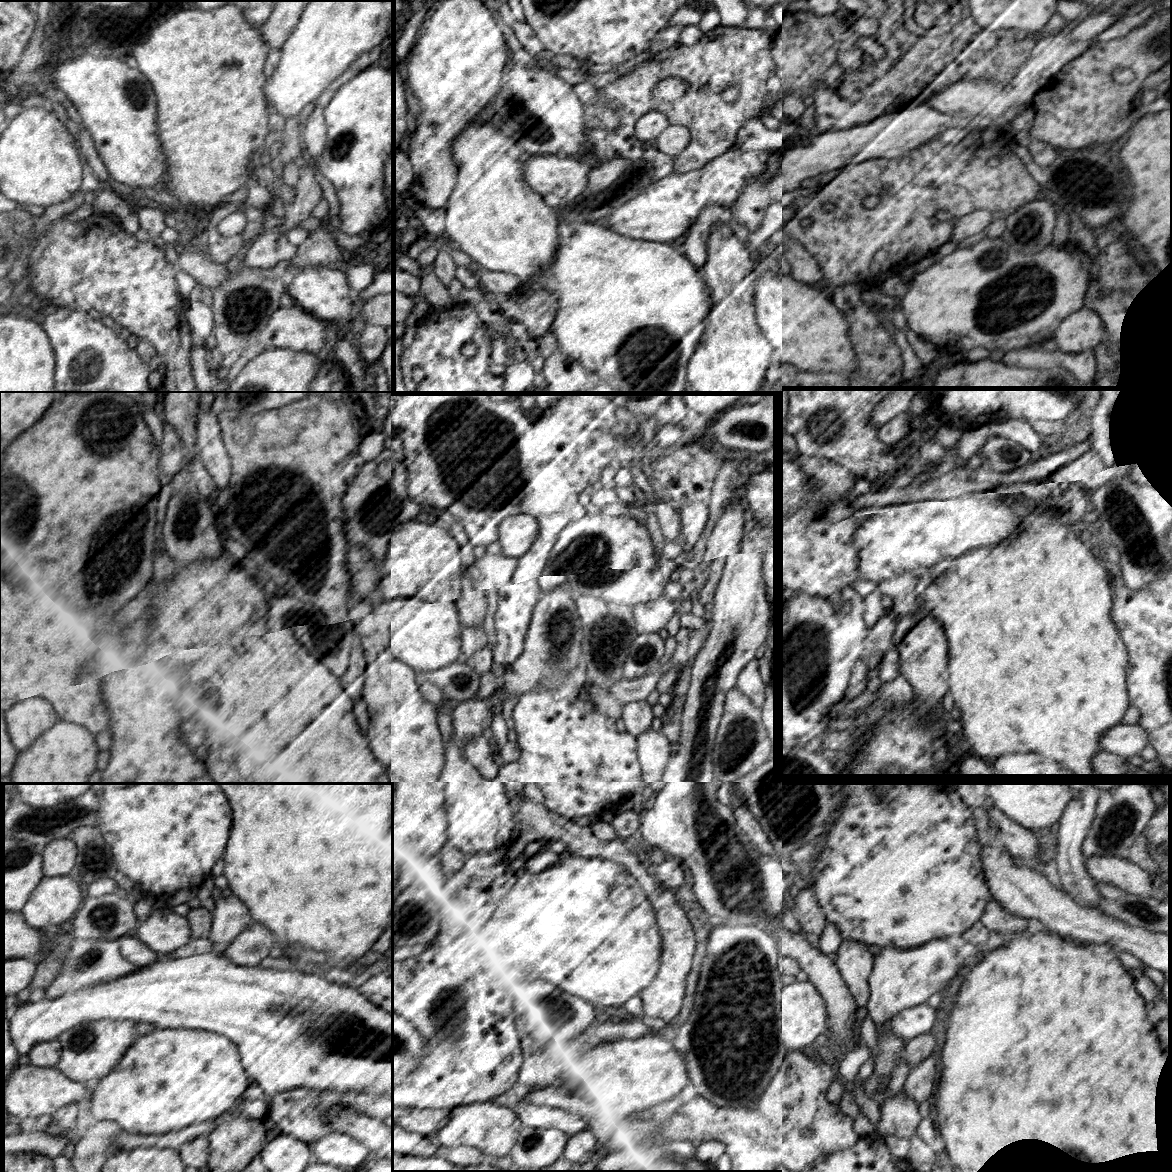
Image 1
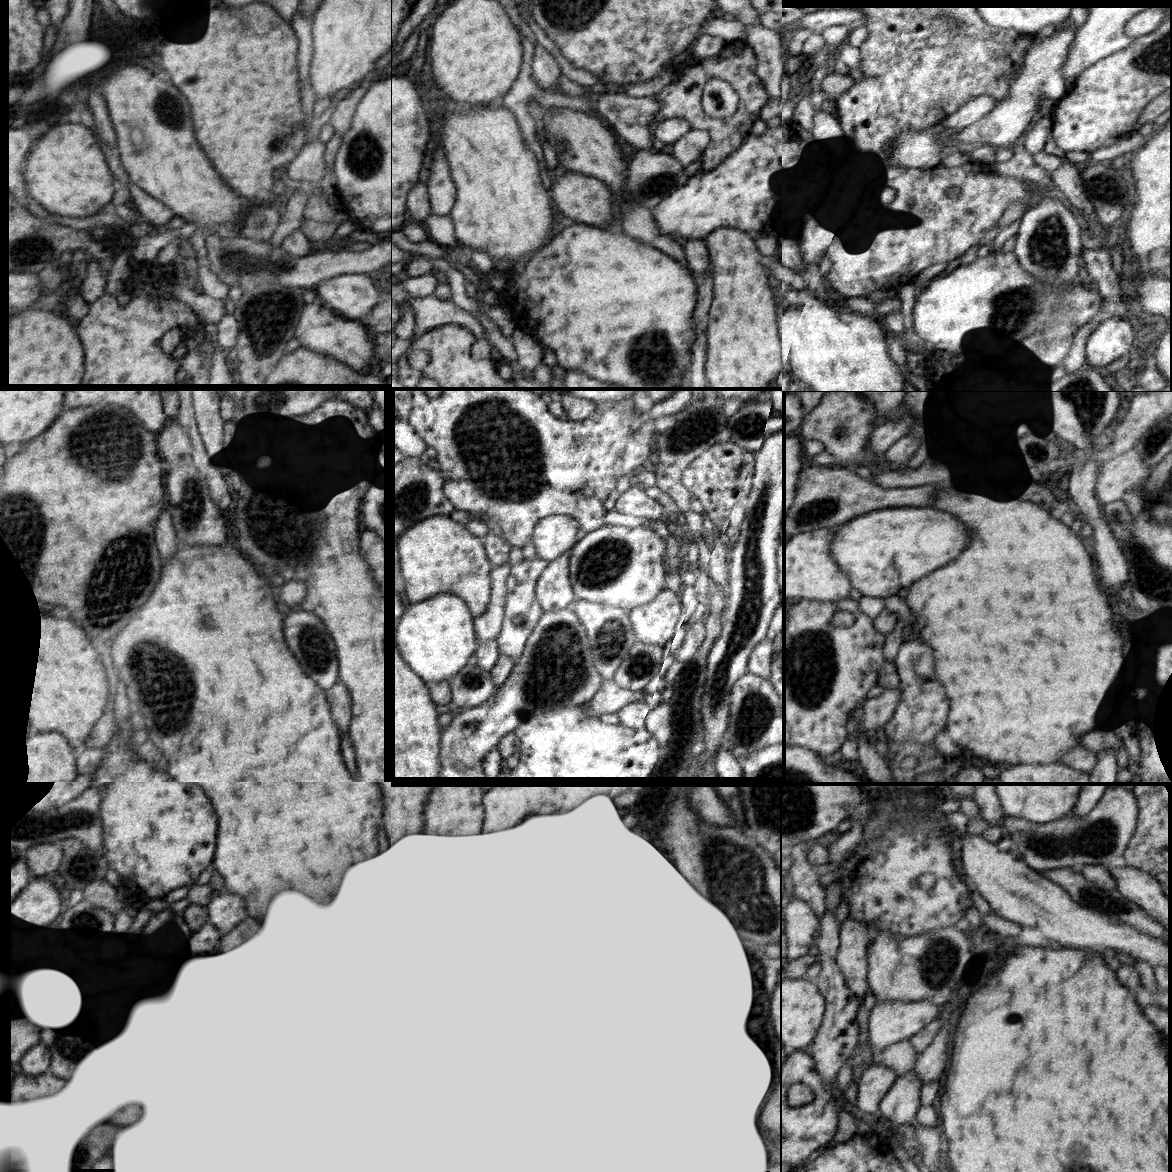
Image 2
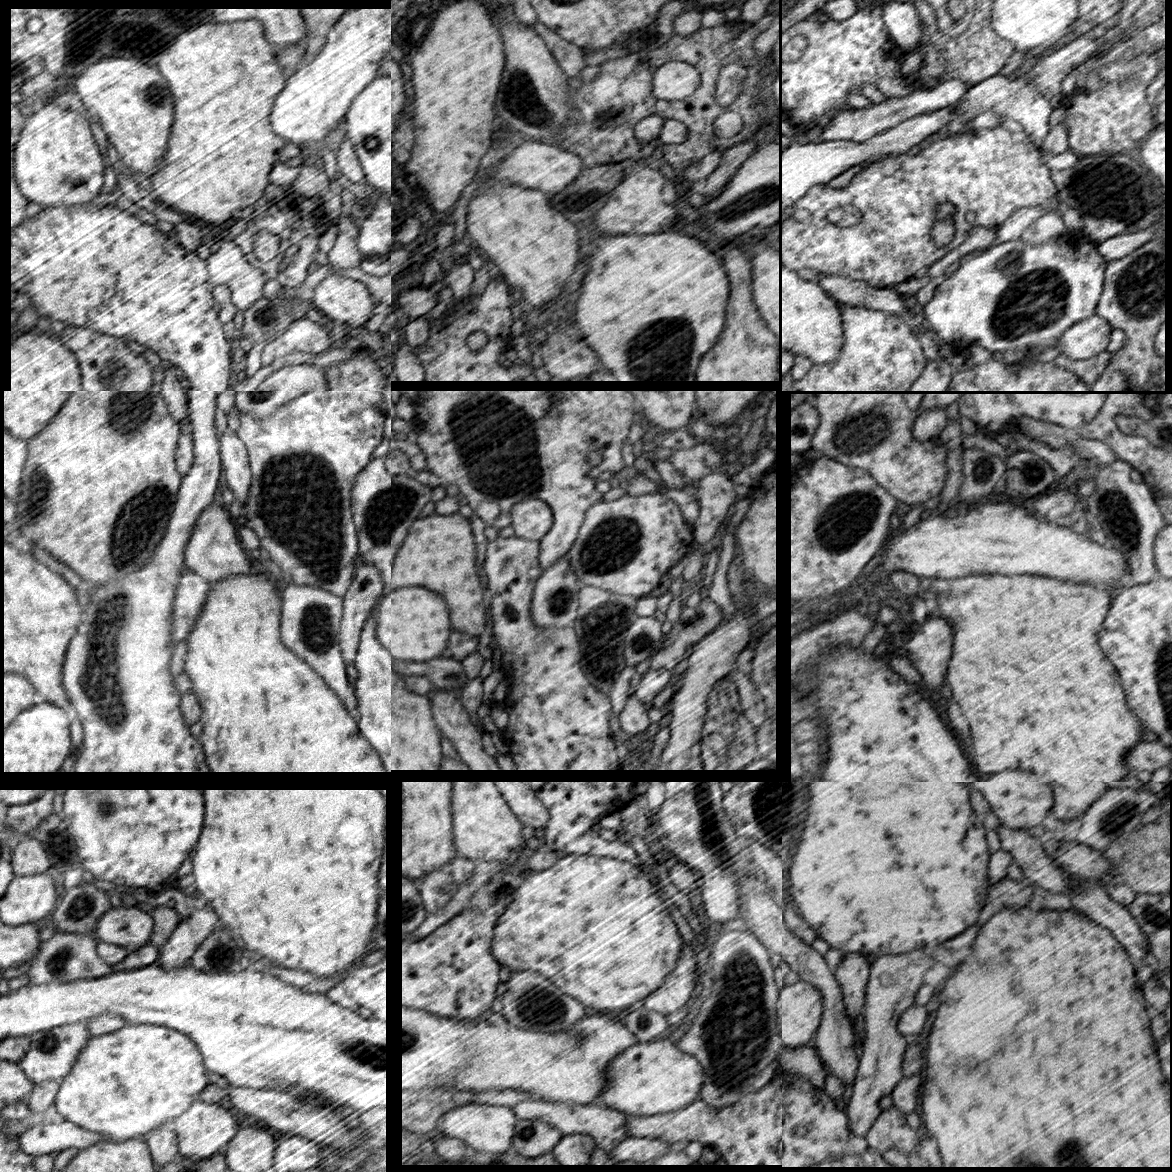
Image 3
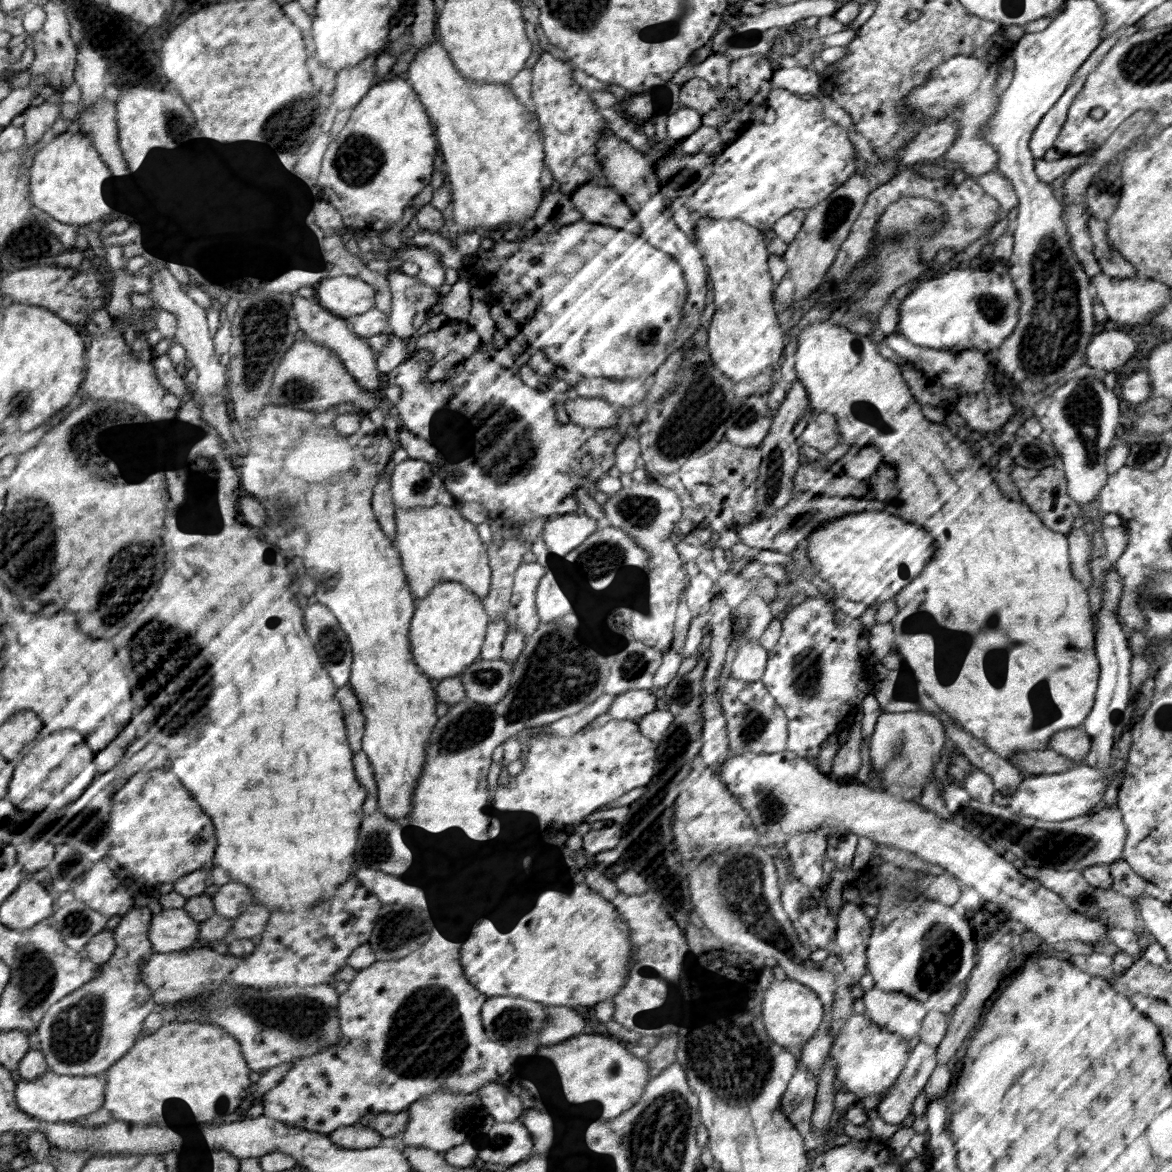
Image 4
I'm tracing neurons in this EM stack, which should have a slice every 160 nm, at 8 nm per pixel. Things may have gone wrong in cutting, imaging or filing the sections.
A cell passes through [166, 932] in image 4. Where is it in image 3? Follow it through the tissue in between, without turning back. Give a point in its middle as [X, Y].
[131, 928]

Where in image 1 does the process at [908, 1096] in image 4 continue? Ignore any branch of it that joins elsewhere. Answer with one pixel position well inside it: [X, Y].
[899, 1116]

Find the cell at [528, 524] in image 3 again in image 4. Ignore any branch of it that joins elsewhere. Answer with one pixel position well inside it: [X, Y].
[565, 533]

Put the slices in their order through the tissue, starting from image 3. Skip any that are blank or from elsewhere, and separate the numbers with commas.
3, 1, 2, 4

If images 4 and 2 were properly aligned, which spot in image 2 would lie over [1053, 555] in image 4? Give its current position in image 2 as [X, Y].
[1060, 548]

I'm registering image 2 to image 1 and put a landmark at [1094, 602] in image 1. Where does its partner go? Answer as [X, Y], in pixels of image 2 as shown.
[1093, 610]

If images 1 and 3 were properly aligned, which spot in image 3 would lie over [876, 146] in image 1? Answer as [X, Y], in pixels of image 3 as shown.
[889, 153]

